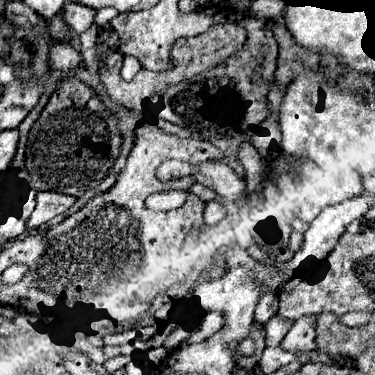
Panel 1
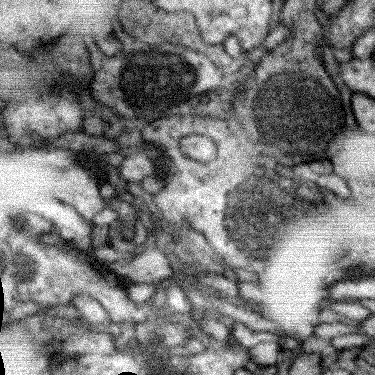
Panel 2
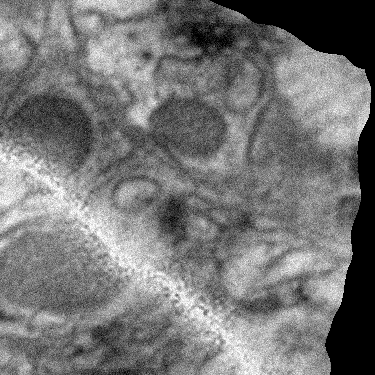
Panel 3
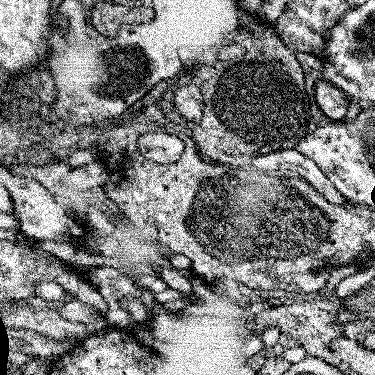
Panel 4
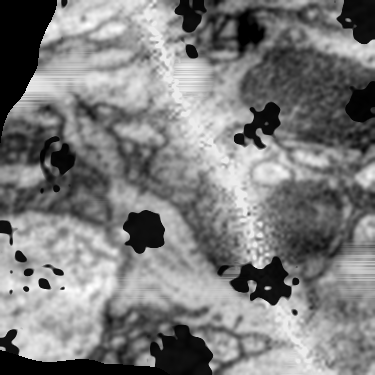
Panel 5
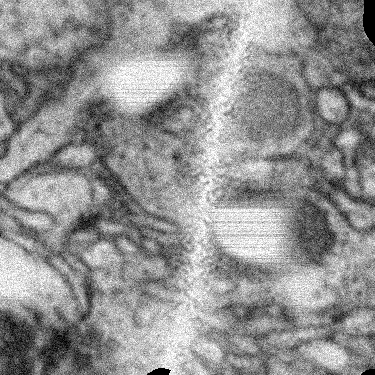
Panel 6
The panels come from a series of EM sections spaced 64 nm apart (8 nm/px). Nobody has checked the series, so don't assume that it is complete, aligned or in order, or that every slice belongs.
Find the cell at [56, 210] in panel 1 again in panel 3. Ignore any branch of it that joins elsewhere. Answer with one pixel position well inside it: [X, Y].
[36, 205]

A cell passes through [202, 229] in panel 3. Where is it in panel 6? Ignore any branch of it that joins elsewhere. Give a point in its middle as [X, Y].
[73, 157]

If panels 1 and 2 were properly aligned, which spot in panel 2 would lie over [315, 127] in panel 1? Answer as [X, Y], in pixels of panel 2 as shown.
[51, 108]

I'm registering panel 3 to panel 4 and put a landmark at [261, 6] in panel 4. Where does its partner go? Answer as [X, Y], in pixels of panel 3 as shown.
[55, 43]

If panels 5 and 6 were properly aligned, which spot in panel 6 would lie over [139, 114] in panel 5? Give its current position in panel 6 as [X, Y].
[79, 171]

